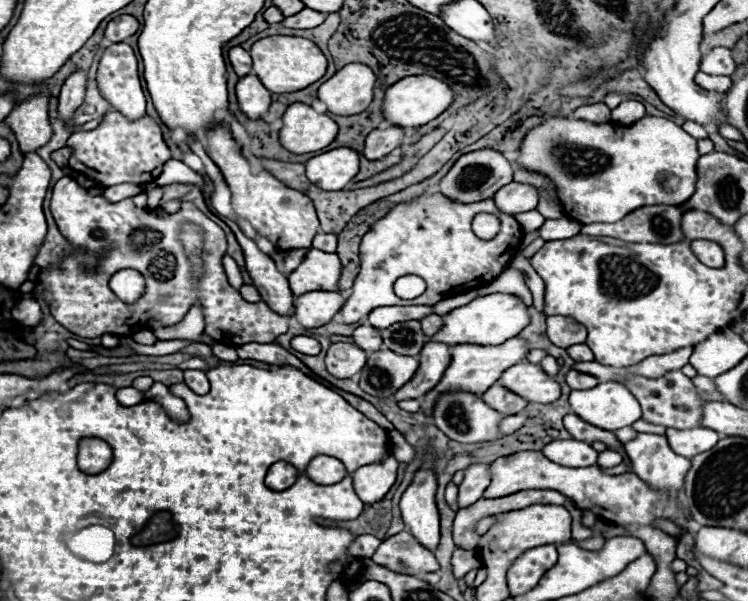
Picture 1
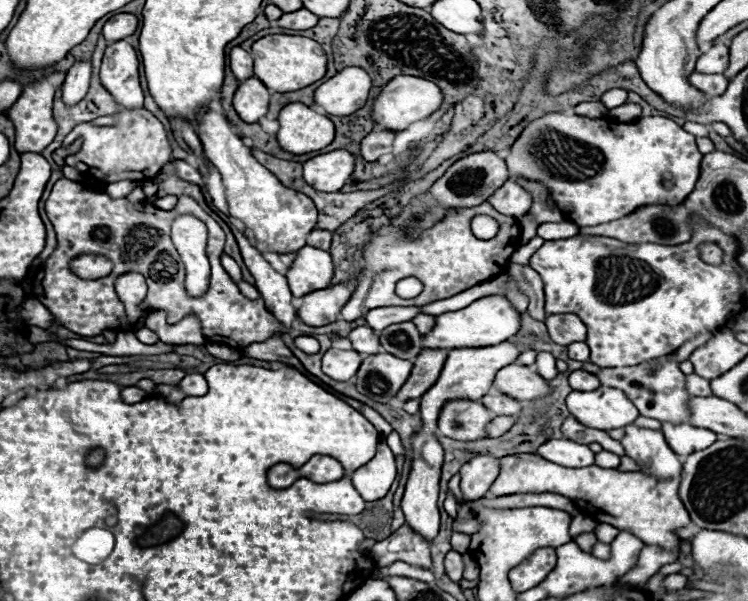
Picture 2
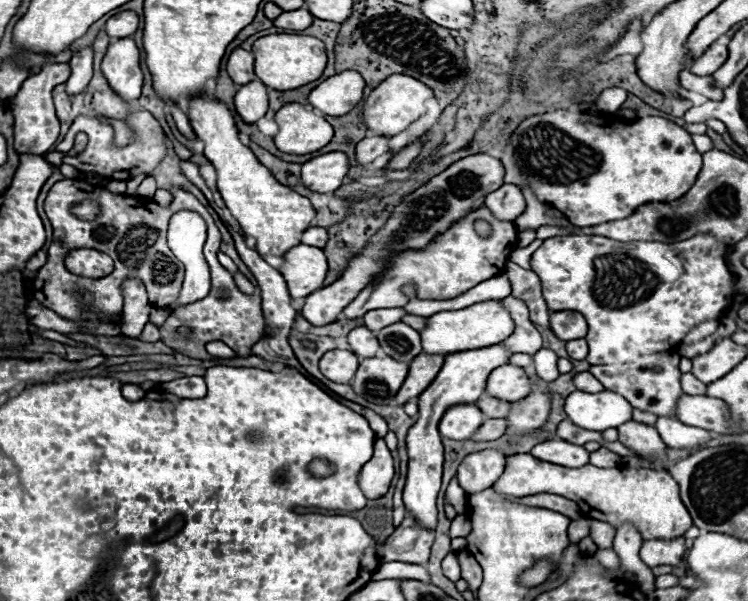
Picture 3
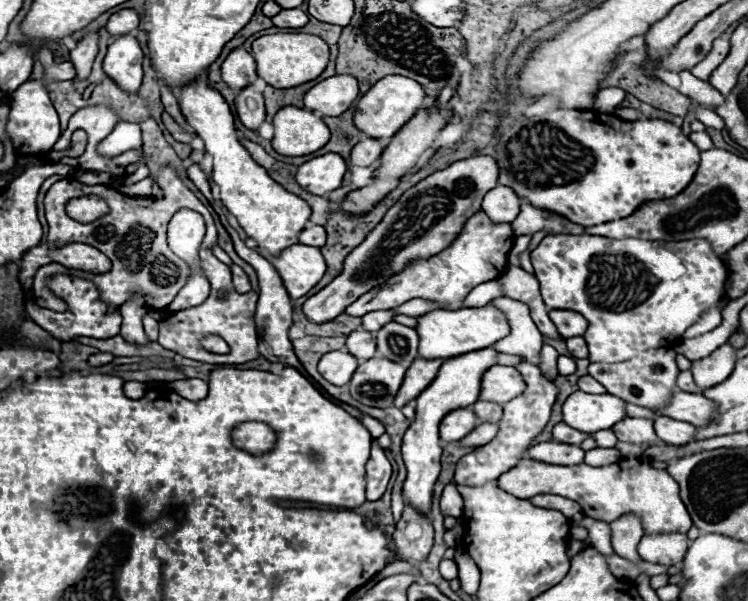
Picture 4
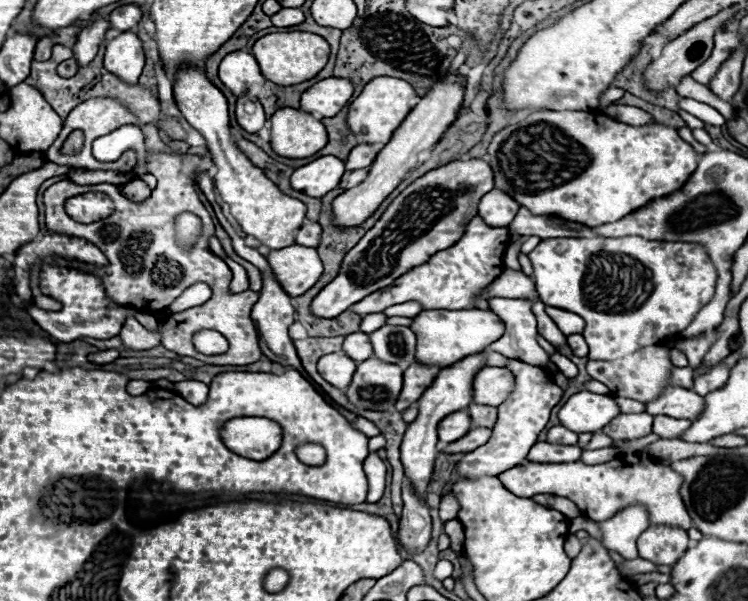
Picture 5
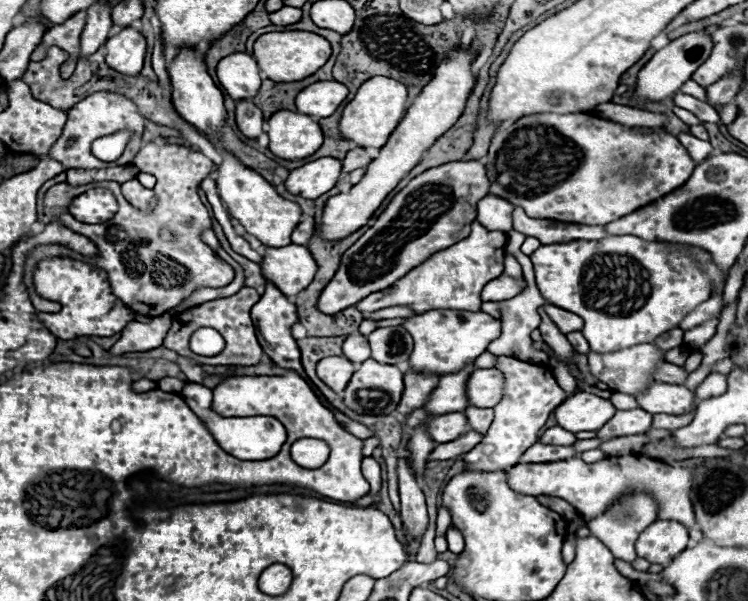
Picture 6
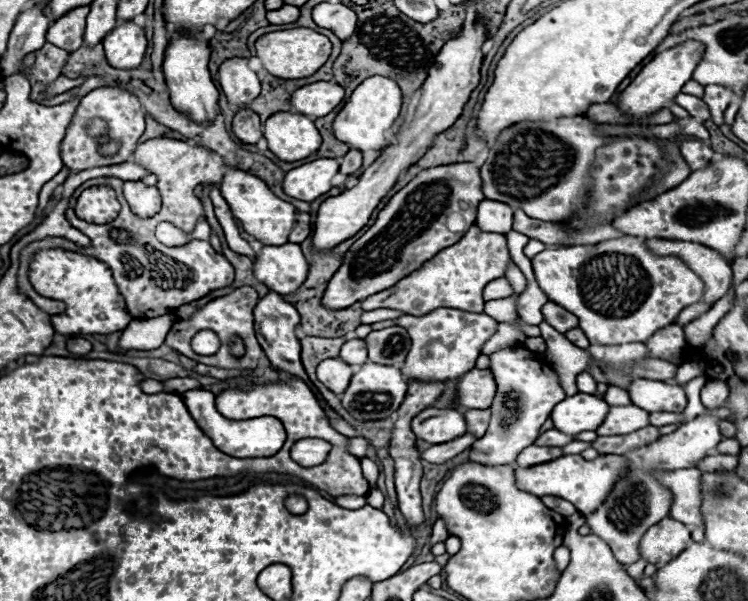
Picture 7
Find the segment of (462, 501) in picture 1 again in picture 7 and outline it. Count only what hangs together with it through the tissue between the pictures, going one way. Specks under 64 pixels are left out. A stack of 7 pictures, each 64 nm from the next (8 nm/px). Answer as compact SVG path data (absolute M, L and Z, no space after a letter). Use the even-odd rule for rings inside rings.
M504 348L490 356L490 370L496 378L498 392L494 404L490 406L492 418L486 434L474 442L470 448L470 462L484 466L504 466L514 464L516 456L534 444L540 434L542 424L550 418L554 406L566 398L562 386L558 384L558 374L548 366L546 360L522 348Z

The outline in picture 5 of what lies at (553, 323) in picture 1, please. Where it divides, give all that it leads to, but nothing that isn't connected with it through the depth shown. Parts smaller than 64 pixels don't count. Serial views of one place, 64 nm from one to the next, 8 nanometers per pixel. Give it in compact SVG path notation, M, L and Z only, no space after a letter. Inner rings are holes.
M546 306L546 314L556 322L556 326L560 328L560 332L566 336L566 334L582 334L586 322L574 314L574 312L566 312L566 310L560 310L560 308L552 308L552 306Z

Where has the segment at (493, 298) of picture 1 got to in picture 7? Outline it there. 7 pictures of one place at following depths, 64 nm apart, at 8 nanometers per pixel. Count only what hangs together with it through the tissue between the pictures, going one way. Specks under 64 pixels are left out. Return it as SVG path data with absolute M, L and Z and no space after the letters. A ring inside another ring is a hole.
M438 308L424 316L400 316L398 326L406 328L412 336L412 354L406 356L402 374L414 380L448 380L460 378L474 368L484 342L496 332L498 322L486 314L462 312L452 308Z

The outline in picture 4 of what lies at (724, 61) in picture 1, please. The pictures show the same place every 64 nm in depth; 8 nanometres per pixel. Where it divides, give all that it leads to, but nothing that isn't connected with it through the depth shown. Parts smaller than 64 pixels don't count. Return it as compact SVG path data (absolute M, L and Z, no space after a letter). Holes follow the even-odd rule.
M716 38L714 48L710 50L710 54L702 62L698 62L698 66L692 68L692 74L700 80L708 80L710 74L724 62L724 58L728 56L728 50L730 50L730 40Z

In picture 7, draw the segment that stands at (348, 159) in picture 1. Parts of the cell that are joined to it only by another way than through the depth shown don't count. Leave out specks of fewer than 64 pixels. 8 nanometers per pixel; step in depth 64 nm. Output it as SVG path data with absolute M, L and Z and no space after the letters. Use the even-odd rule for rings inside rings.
M318 158L304 166L292 168L284 178L284 192L292 198L312 202L318 196L326 194L332 186L332 178L338 174L340 164L334 158Z

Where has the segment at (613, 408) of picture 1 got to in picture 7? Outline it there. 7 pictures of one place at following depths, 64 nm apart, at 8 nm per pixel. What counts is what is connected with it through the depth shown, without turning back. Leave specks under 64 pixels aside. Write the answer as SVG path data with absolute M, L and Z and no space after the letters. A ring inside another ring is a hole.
M578 392L576 396L570 396L556 404L552 420L556 430L576 436L586 430L596 430L606 420L608 412L610 406L602 398Z

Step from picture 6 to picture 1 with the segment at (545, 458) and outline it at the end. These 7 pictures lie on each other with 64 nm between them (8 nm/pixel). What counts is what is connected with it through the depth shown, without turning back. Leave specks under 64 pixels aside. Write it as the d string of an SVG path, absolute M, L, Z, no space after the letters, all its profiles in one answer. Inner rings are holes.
M554 440L546 444L542 452L556 464L574 466L574 468L594 466L598 458L598 452L588 442L580 442L580 440Z

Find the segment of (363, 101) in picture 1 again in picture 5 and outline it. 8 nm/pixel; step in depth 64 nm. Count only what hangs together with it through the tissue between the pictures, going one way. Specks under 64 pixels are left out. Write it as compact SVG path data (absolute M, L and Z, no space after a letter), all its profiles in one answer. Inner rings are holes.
M328 78L310 86L300 100L300 108L316 118L336 116L354 96L354 84L346 78Z

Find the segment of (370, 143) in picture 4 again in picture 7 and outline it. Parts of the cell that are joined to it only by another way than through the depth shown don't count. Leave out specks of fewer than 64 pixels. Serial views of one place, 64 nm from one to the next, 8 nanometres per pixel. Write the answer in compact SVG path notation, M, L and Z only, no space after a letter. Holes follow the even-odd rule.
M350 150L340 164L340 172L342 174L352 174L354 170L358 170L362 166L362 152L360 150Z

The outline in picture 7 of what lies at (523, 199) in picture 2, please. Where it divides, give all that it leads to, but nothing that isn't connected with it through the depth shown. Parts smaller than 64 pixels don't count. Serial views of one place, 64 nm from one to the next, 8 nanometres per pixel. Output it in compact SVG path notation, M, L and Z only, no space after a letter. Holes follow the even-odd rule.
M484 198L478 206L476 224L484 232L500 232L506 234L512 228L512 208L504 206L504 202L494 202Z

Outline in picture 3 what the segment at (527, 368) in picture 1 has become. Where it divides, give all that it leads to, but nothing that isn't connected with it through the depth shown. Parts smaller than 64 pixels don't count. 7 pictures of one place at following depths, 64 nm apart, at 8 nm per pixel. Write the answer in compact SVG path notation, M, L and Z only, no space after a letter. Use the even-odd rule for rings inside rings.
M504 364L490 374L486 394L494 394L494 398L510 398L510 402L518 402L532 392L532 386L534 382L530 376L526 376L524 368Z

